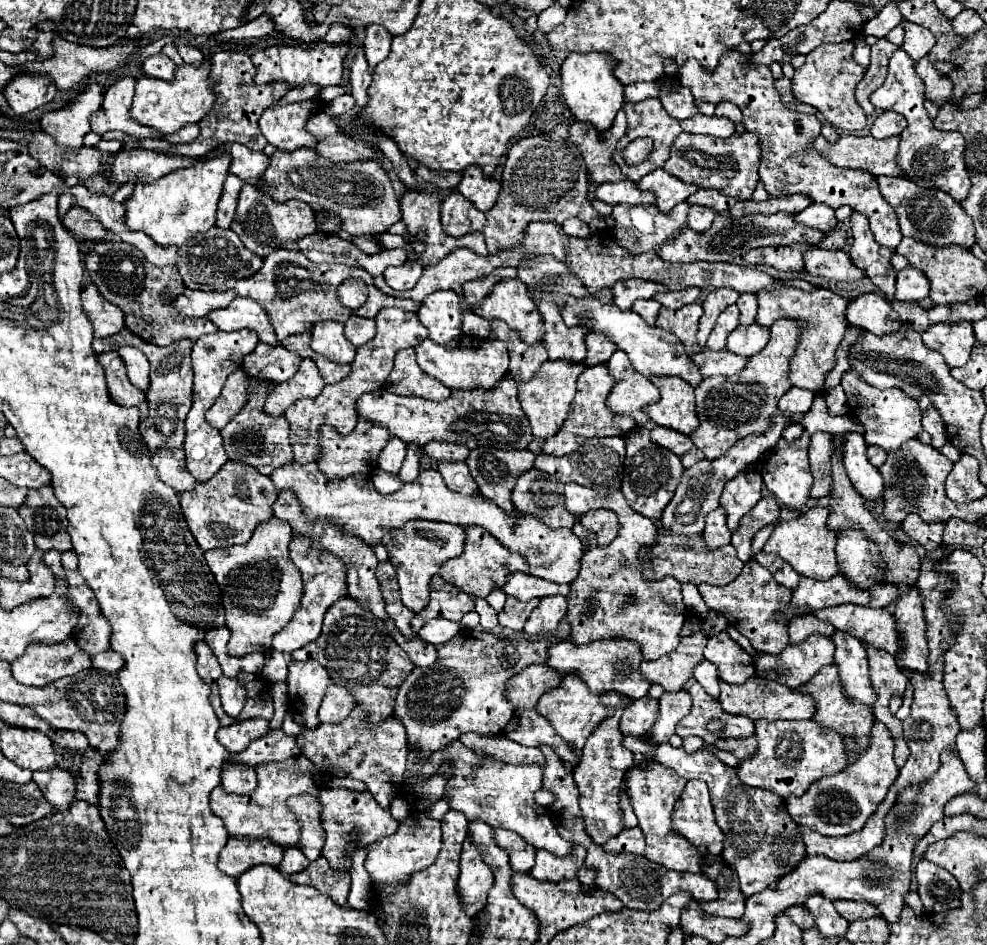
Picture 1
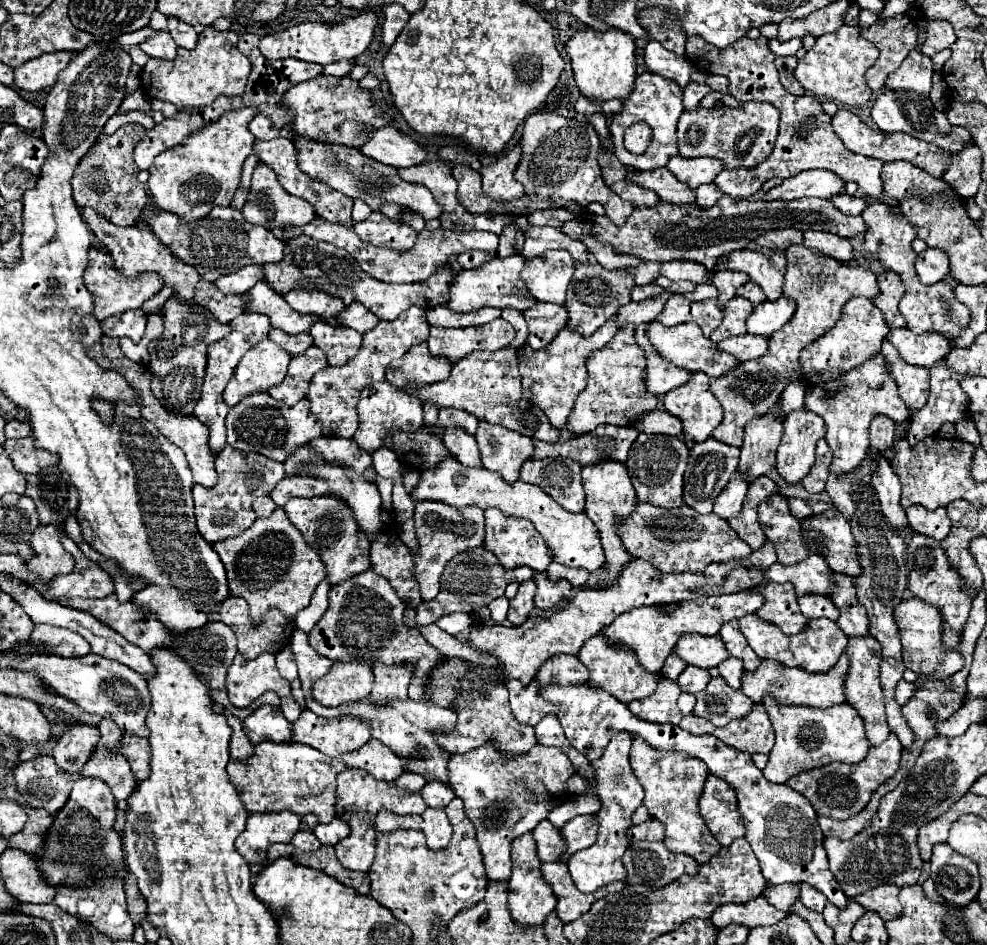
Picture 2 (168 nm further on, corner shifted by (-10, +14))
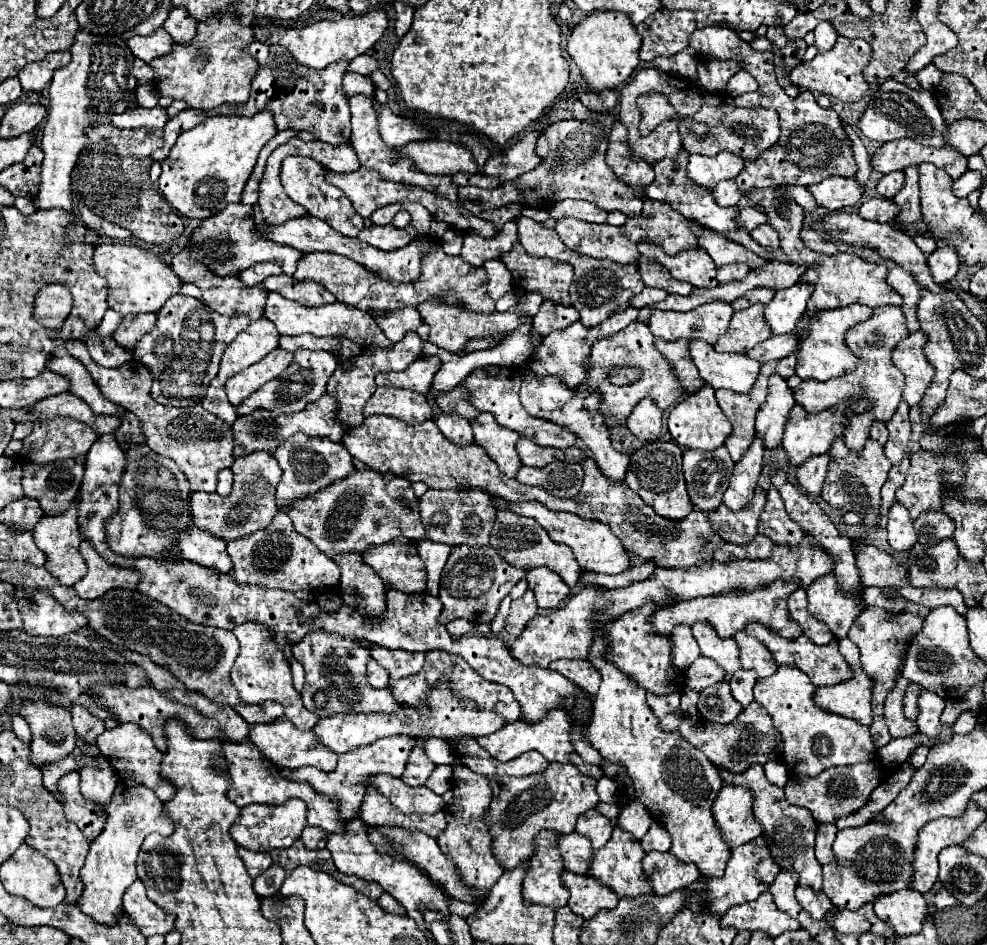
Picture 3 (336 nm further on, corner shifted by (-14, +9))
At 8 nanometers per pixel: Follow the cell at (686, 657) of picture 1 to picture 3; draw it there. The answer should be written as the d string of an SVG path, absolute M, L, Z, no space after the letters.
M696 622L692 626L694 638L702 650L704 656L720 662L720 666L728 672L734 674L736 670L740 670L740 652L738 652L738 644L734 642L734 638L720 638L716 634L716 630L708 624L708 622Z

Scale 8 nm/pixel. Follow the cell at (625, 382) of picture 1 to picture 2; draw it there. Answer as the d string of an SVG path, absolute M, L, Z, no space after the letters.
M638 325L634 329L634 337L636 343L642 347L642 351L646 353L646 369L644 369L644 383L648 393L662 397L668 391L684 385L690 377L690 373L686 369L680 369L676 365L668 365L668 361L664 361L648 343L648 339L644 337L644 329L646 325Z

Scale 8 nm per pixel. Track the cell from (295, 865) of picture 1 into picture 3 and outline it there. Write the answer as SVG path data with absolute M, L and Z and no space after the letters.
M306 826L300 840L304 842L304 846L306 846L308 850L320 850L320 848L326 846L328 832L322 830L322 828L318 828L318 826Z

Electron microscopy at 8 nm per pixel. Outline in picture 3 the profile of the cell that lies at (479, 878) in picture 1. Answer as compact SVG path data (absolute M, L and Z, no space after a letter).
M550 762L546 772L522 776L522 778L490 778L494 792L492 804L488 808L488 826L494 836L494 854L506 870L518 866L518 862L528 860L534 854L534 836L540 830L556 830L570 834L574 832L576 818L590 808L596 808L596 780L584 776L570 762Z

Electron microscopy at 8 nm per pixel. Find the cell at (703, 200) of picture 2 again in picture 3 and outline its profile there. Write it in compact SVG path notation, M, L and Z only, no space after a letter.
M724 180L712 188L712 194L720 206L736 206L742 198L742 192L734 184L734 180Z

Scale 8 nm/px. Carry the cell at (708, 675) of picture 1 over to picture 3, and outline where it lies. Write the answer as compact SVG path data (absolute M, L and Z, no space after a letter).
M744 668L738 670L738 672L734 672L734 676L730 678L732 696L734 696L744 708L754 700L752 688L754 688L756 680L758 680L758 676L756 676L754 672L750 672L750 670L744 670Z

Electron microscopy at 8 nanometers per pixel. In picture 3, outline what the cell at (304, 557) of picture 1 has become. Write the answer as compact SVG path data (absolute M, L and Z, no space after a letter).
M368 468L354 470L346 478L332 482L328 488L308 494L292 504L296 504L290 510L294 528L330 558L338 552L364 552L368 546L380 546L398 536L406 536L414 542L426 540L412 484L404 478L384 482L380 472Z

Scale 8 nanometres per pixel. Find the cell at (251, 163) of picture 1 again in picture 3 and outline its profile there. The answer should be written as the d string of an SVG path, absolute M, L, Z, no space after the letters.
M290 156L290 158L286 158L282 162L282 186L284 186L286 194L296 204L304 206L310 216L324 220L326 224L330 224L340 234L344 234L344 236L358 236L358 232L364 228L364 220L360 218L360 214L356 214L356 210L352 208L352 202L346 198L346 194L340 188L328 184L324 176L326 176L326 168L320 166L312 158Z

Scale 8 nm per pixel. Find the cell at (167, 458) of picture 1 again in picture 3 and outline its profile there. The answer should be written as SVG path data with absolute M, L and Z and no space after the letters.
M70 338L66 342L66 350L86 366L86 370L94 378L96 386L102 390L102 394L110 402L114 402L138 416L138 420L142 422L142 430L148 440L148 446L156 454L172 458L178 464L180 472L190 482L192 492L196 492L196 490L216 492L216 474L222 468L230 468L234 462L234 452L232 452L234 436L232 436L230 424L222 422L214 414L208 414L202 408L202 404L194 404L192 408L170 408L170 406L162 406L162 404L154 402L150 398L152 376L148 374L148 368L140 366L140 362L136 362L136 360L128 362L128 366L120 366L120 370L104 370L104 366L96 366L96 362L92 362L92 358L84 346L84 340Z

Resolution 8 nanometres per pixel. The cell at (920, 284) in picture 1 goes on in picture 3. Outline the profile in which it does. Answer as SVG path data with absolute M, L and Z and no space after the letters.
M938 246L928 256L928 266L930 266L932 278L936 278L936 282L944 284L956 276L958 266L960 266L960 258L952 246Z

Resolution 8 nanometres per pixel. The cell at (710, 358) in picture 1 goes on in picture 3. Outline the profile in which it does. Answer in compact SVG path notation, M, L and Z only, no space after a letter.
M786 334L786 336L772 336L764 340L760 346L752 348L748 352L750 358L766 364L770 360L782 360L798 350L798 338L796 334Z

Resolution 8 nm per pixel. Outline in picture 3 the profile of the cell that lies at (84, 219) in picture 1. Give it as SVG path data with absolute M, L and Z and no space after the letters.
M94 124L84 130L88 136L88 144L78 156L78 162L72 170L72 194L78 202L84 202L96 216L120 224L132 232L132 236L148 242L148 244L164 244L170 240L178 240L184 234L184 218L172 210L172 206L164 200L164 196L150 182L150 166L152 152L162 148L164 138L160 128L136 128L136 130L118 130L112 124Z

